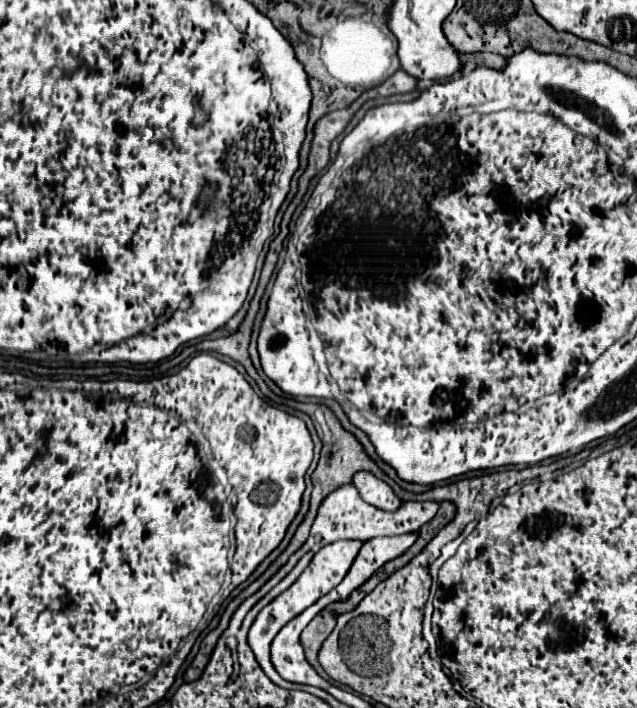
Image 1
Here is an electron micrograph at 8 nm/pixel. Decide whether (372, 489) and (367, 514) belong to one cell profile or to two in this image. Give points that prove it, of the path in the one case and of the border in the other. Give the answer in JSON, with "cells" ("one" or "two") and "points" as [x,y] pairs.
{"cells":"two","points":[[352,482],[356,486],[360,497],[366,503],[375,505],[380,509],[398,510],[398,507],[401,507],[402,501]]}

